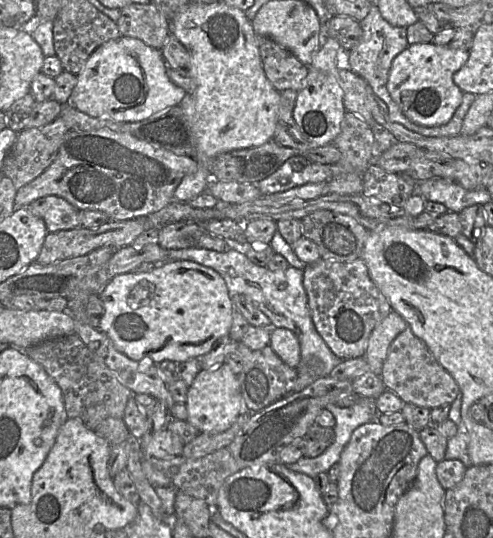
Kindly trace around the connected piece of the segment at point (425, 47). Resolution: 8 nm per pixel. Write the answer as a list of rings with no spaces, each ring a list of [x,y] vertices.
[[[433,42],[408,45],[392,61],[387,89],[410,121],[426,127],[444,125],[462,102],[463,91],[454,83],[453,75],[468,58],[467,50],[446,48]]]

